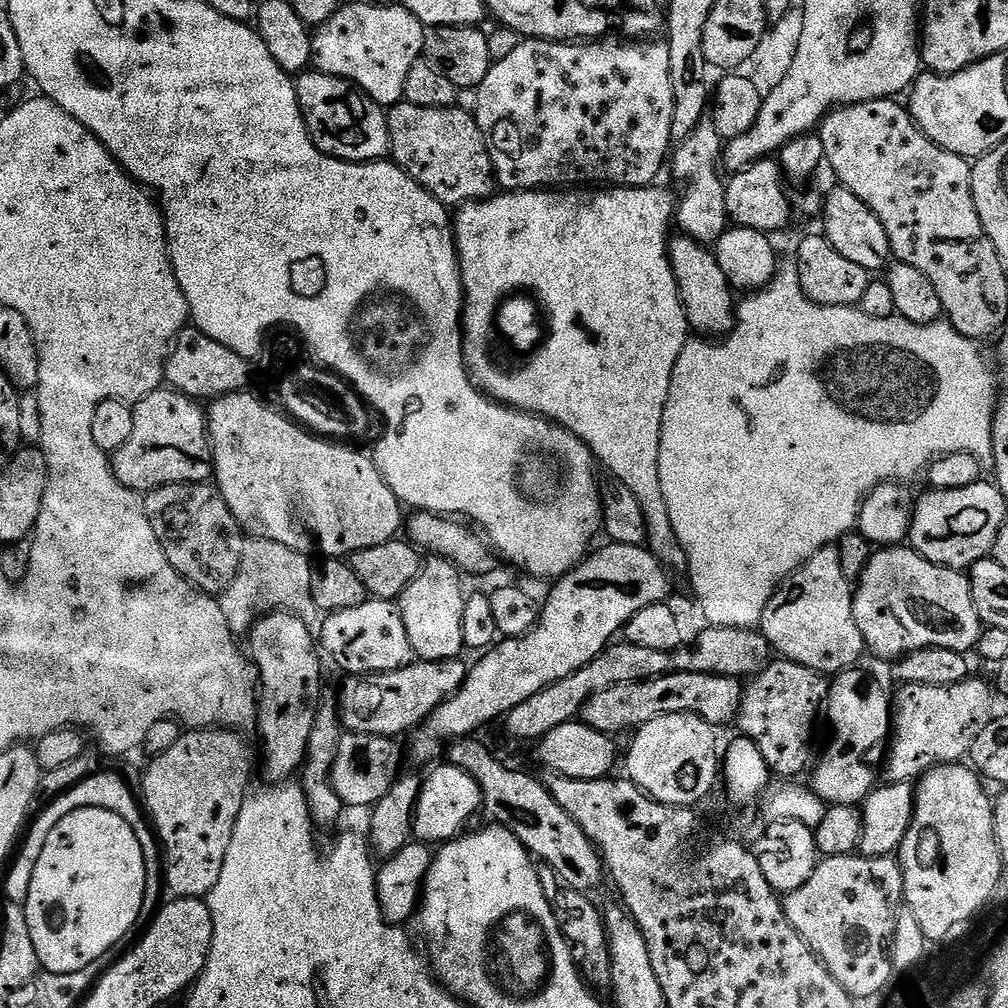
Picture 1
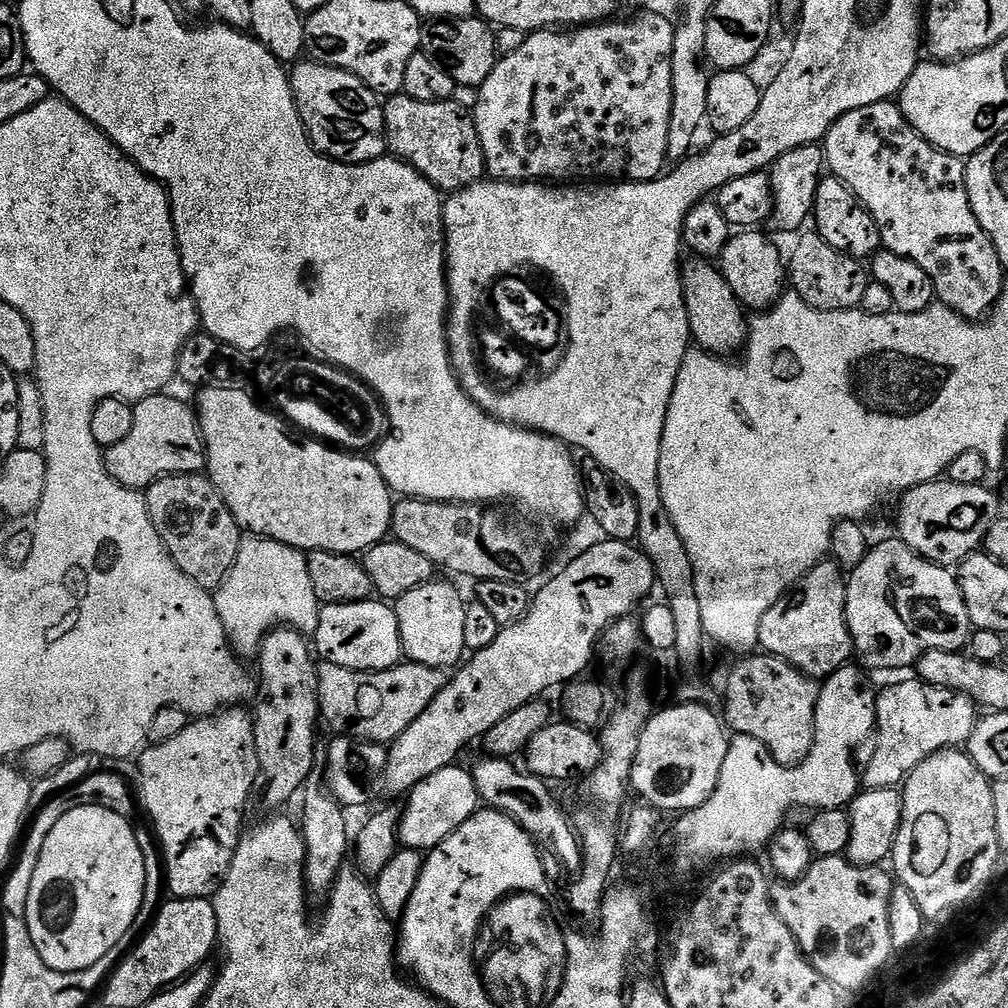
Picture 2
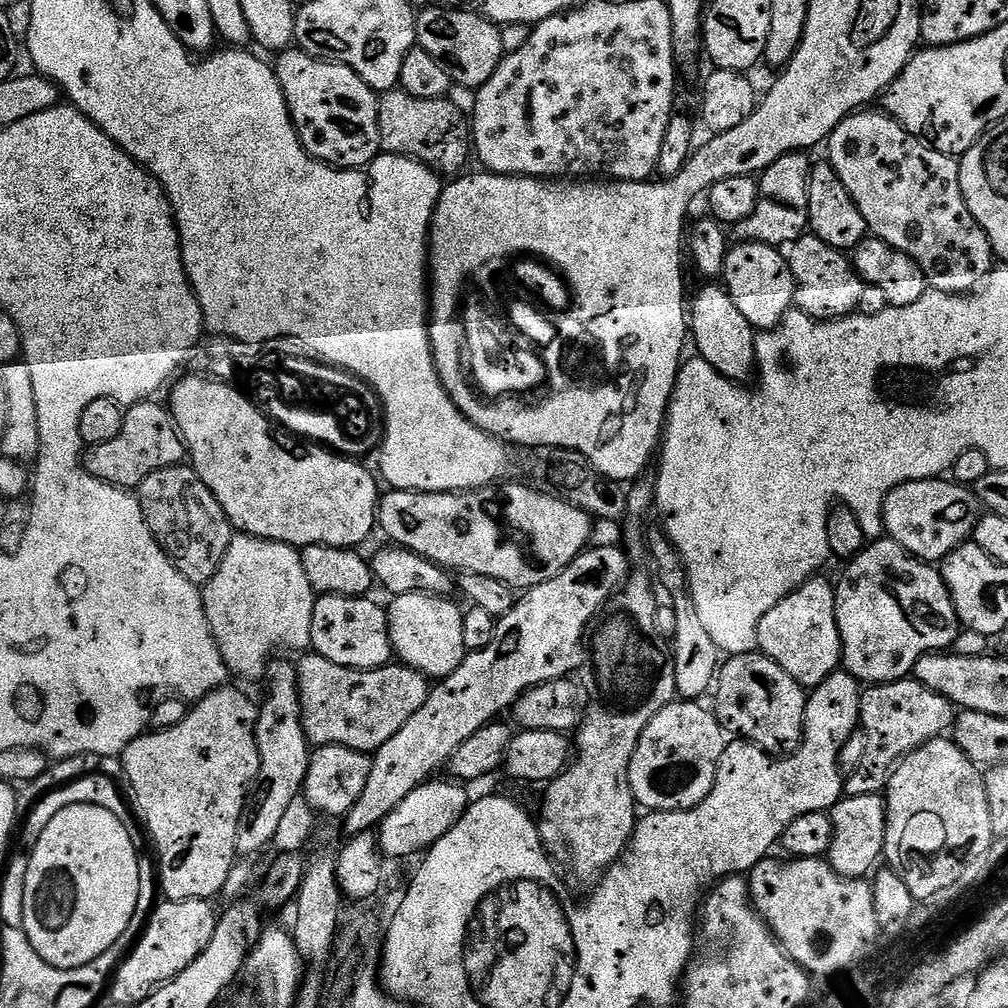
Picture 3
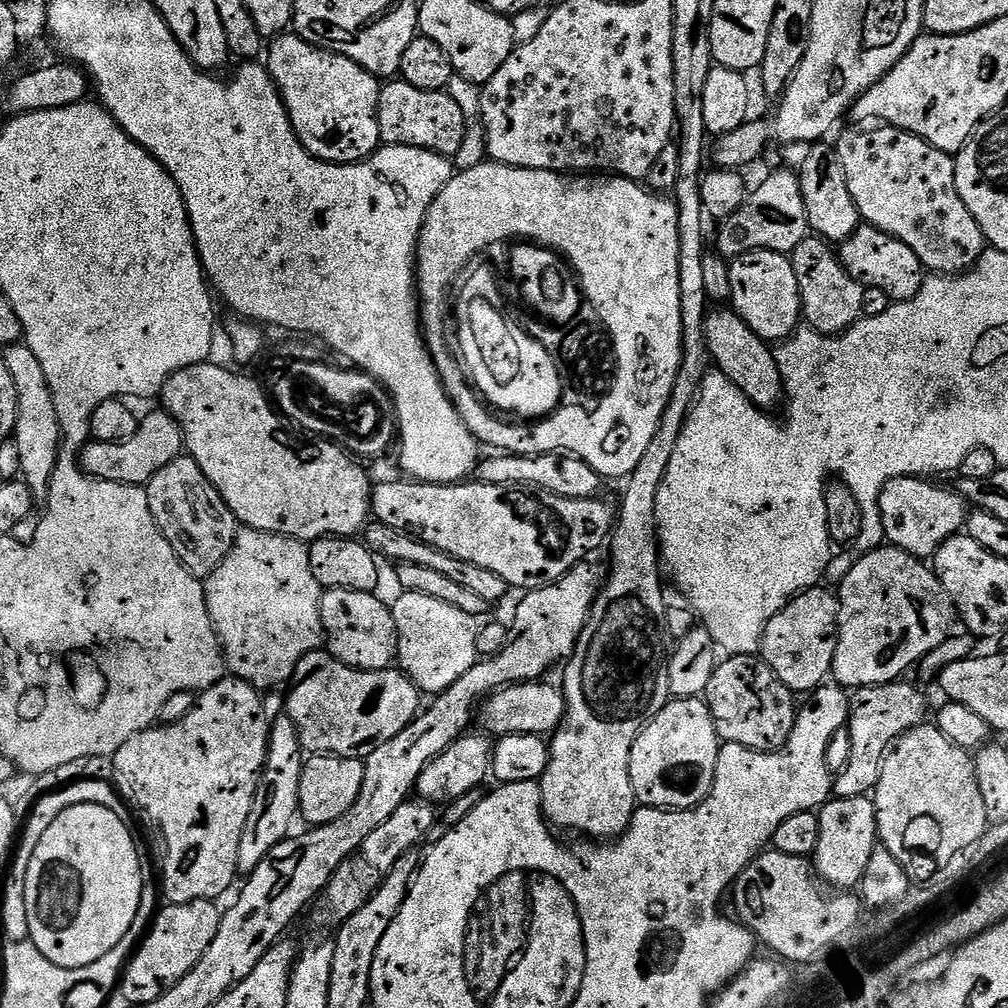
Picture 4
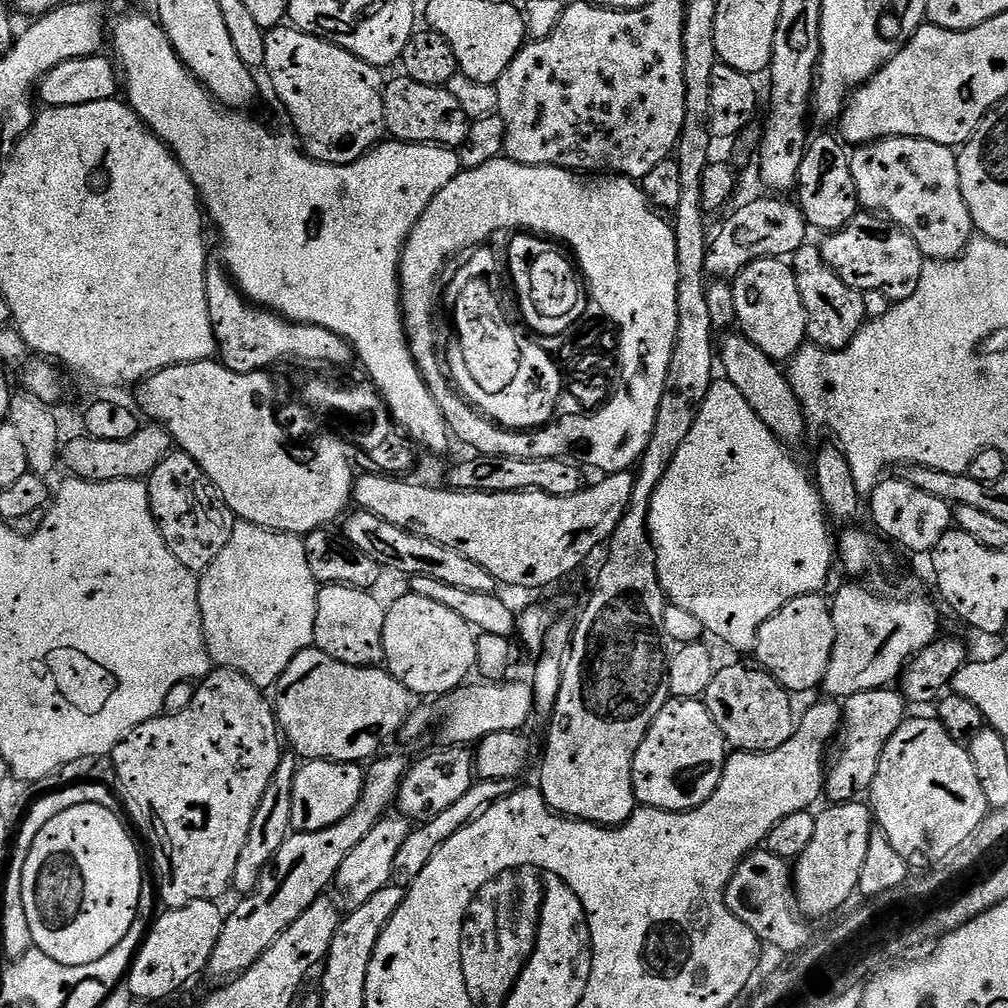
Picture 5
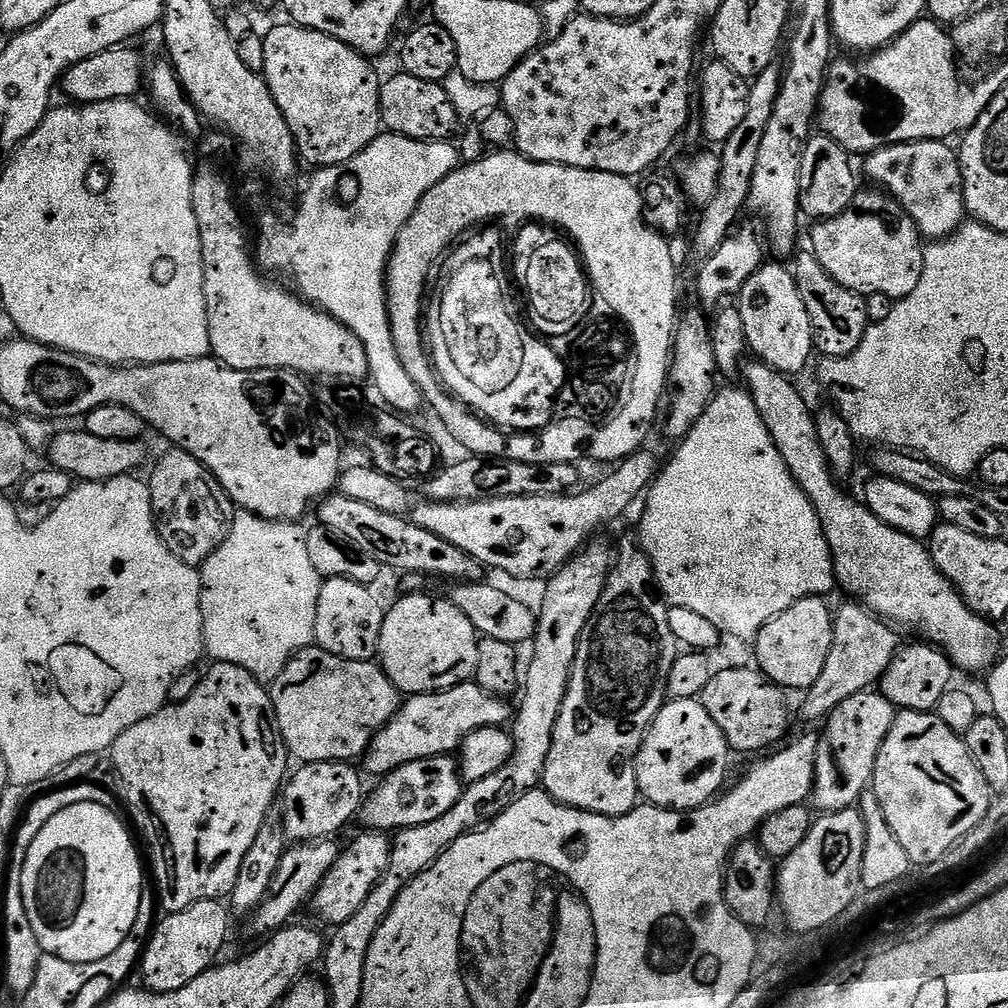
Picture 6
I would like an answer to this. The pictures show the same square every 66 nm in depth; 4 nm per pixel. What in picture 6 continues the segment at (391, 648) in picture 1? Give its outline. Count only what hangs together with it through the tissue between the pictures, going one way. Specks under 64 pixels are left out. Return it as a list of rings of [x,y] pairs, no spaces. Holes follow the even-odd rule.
[[[342,578],[325,579],[321,583],[320,593],[318,594],[318,614],[314,622],[315,647],[326,650],[338,658],[372,660],[380,650],[380,635],[382,634],[382,622],[386,611],[385,605],[380,605],[379,598],[372,591],[373,589],[367,584],[350,582]]]

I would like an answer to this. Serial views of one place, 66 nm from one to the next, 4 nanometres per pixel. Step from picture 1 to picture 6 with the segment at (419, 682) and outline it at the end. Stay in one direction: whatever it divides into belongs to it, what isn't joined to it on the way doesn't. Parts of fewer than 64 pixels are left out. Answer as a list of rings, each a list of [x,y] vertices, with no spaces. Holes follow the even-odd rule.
[[[318,647],[303,648],[287,664],[282,674],[270,686],[272,713],[276,716],[276,727],[289,757],[300,764],[343,760],[356,762],[367,752],[370,742],[394,718],[402,703],[402,693],[384,673],[379,663],[372,660],[347,660],[338,658]]]

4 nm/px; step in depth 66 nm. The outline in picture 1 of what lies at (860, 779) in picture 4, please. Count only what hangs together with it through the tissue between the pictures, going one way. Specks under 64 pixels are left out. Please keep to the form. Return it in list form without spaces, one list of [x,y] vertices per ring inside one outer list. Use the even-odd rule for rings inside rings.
[[[965,678],[962,682],[958,682],[957,684],[949,684],[947,686],[943,684],[935,684],[934,686],[926,686],[925,684],[904,684],[903,687],[901,687],[901,692],[897,694],[897,696],[894,696],[894,703],[891,705],[890,708],[890,743],[887,745],[888,748],[888,765],[884,768],[884,776],[883,779],[887,781],[887,783],[890,784],[907,784],[909,782],[916,782],[919,781],[920,777],[924,775],[924,773],[928,772],[931,768],[939,768],[942,764],[954,764],[960,761],[963,761],[965,757],[969,755],[972,751],[972,747],[974,746],[974,742],[978,738],[978,734],[982,734],[982,730],[985,726],[988,725],[989,720],[993,719],[994,711],[992,712],[992,692],[993,689],[990,687],[988,689],[988,684],[984,680],[972,680],[973,678]]]

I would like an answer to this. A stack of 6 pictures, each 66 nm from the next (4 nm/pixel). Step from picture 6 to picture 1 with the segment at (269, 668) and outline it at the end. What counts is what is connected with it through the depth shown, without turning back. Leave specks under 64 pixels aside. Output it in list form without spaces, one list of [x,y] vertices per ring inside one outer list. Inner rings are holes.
[[[249,539],[244,546],[242,562],[234,582],[219,597],[222,614],[226,614],[226,622],[232,635],[240,638],[242,634],[251,633],[253,624],[261,616],[283,610],[292,612],[302,618],[310,626],[321,623],[320,607],[312,597],[312,573],[314,564],[305,553],[290,550],[290,546],[282,546],[269,540]]]

